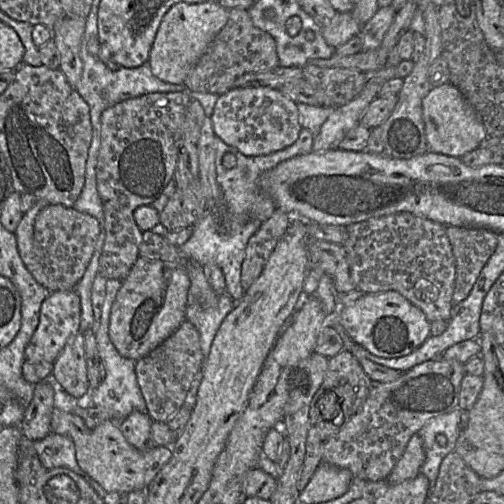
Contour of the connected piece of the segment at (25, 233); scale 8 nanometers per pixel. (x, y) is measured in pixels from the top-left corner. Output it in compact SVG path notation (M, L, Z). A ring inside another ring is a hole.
M38 199L27 212L23 213L14 233L17 249L24 265L34 279L49 292L74 290L76 285L55 280L44 268L40 257L38 257L38 248L34 242L34 222L39 212L48 204L46 200Z

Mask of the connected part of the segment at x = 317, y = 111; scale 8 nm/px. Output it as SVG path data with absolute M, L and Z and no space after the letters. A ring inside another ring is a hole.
M296 103L300 116L302 129L297 140L290 146L262 156L245 156L235 147L227 145L221 138L215 137L214 148L216 155L217 182L222 190L226 208L230 214L230 233L220 234L216 230L214 216L206 212L192 227L191 237L179 249L187 258L196 261L202 267L215 264L223 271L227 293L235 301L239 301L244 291L241 285L241 266L245 257L246 246L251 236L260 228L261 224L271 217L276 210L272 198L263 193L257 186L257 180L266 171L274 168L279 163L312 152L314 137L319 133L322 124L334 111L333 107L311 106L305 103ZM226 153L232 153L236 158L236 165L226 168L222 159Z

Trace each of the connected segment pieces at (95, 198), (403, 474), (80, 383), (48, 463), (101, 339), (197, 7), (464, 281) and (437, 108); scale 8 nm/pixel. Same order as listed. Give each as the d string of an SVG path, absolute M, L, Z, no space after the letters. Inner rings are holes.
M92 133L92 141L85 167L85 182L79 197L72 207L76 211L89 214L102 222L104 215L103 204L96 185L96 165L99 150L97 138L94 139L94 133Z
M414 434L408 442L402 457L387 477L390 484L399 484L415 478L421 473L425 460L423 441L419 434Z
M82 332L73 335L56 358L50 379L75 398L89 390Z
M50 432L46 437L34 441L34 447L42 465L48 469L64 467L85 478L90 486L102 499L106 495L103 487L90 478L78 465L74 443L66 435Z
M107 279L99 324L94 324L95 340L105 370L105 377L97 388L91 390L91 406L106 410L113 417L110 421L121 421L132 411L147 412L146 402L137 384L135 361L120 355L109 337L111 307L121 284L122 280Z
M180 2L174 5L164 16L150 51L148 63L152 73L164 82L184 84L190 71L227 23L228 15L229 10L218 2Z
M446 225L446 234L456 261L453 304L466 299L481 270L494 253L498 233L473 227Z
M449 82L432 87L422 101L422 109L426 140L431 152L461 158L479 148L488 139L483 122L475 109Z

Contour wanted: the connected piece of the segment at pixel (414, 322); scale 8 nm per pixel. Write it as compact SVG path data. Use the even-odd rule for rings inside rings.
M396 291L365 293L355 302L340 307L339 319L349 337L369 351L383 358L397 358L410 354L430 336L430 324L425 314Z

